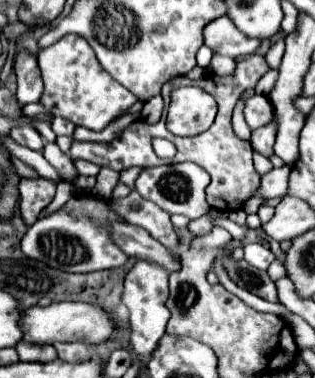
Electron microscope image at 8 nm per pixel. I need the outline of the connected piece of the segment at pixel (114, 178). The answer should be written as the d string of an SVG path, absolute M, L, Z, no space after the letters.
M103 167L103 169L99 171L99 175L97 175L97 185L93 187L91 195L109 201L109 199L111 199L111 193L113 193L113 189L115 189L117 183L119 183L119 173Z

